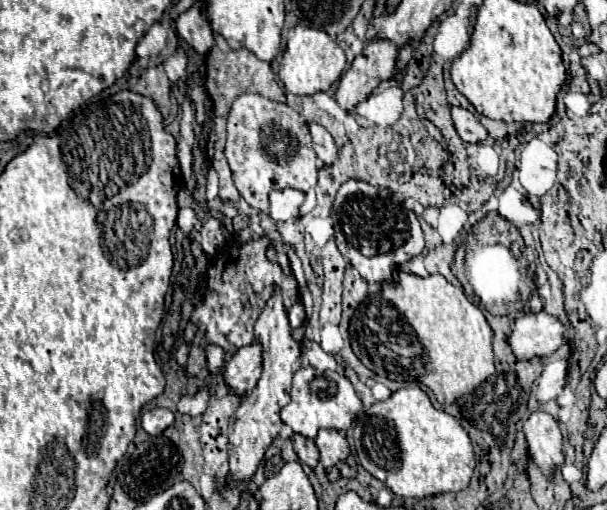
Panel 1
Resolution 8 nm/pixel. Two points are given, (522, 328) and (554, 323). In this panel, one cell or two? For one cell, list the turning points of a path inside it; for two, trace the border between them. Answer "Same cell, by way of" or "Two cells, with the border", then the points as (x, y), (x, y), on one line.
Same cell, by way of (540, 328)

